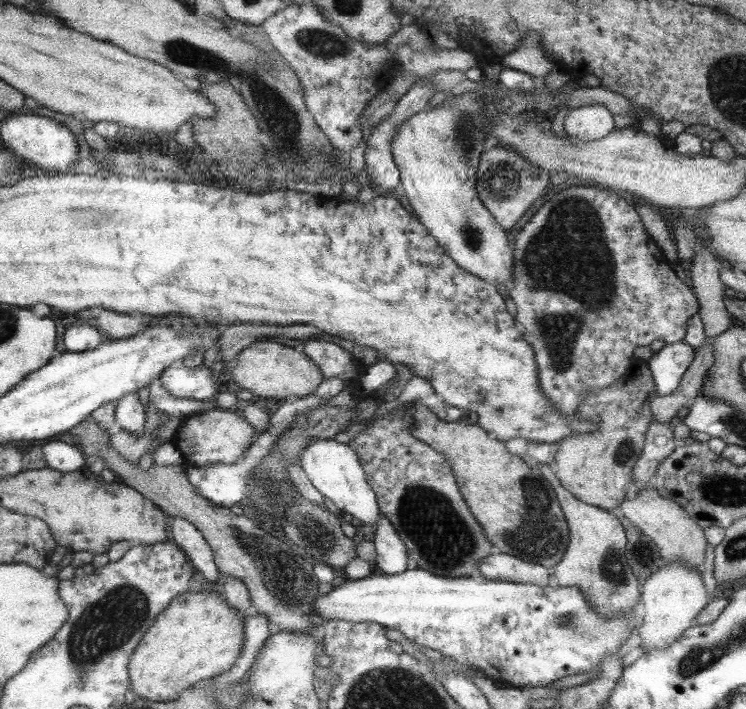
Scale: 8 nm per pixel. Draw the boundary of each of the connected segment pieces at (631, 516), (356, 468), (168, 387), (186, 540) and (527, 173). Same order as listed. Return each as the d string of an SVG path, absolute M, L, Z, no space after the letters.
M649 487L640 492L634 490L630 498L620 504L620 508L626 520L634 523L645 536L656 543L666 563L678 562L680 558L686 560L686 564L694 566L694 570L701 570L708 548L704 530L678 502L668 500L656 488Z
M314 438L302 452L299 464L320 494L332 500L341 514L352 514L356 524L367 528L369 536L374 532L381 518L381 507L377 494L365 476L361 458L354 448L350 448L348 443L340 443L334 439Z
M178 360L162 372L161 380L162 387L172 397L208 402L216 399L223 377L203 365L190 368Z
M174 517L172 520L170 530L174 534L173 541L186 556L190 556L194 566L204 574L209 582L208 585L216 586L218 578L223 577L218 574L219 570L214 562L211 546L192 523L180 517Z
M502 144L481 154L480 170L477 172L477 192L484 205L496 217L498 224L509 231L530 208L530 204L544 194L550 182L548 169L534 165L520 152L507 149Z

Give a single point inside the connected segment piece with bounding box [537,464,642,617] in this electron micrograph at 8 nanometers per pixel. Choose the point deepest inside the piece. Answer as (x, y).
(595, 561)

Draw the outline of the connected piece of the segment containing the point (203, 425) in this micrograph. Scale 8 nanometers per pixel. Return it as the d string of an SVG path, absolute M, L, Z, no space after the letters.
M210 408L203 413L185 416L179 430L172 438L174 446L180 450L186 462L196 468L212 464L232 464L244 455L254 442L255 428L241 416L238 409Z

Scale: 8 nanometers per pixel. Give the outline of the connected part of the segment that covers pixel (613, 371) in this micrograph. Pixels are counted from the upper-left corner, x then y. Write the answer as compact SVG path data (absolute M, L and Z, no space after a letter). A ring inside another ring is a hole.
M574 186L574 188L568 188L566 194L556 194L516 234L513 245L513 256L515 258L518 256L518 258L516 258L516 263L514 264L514 289L511 291L510 297L514 301L518 311L516 317L518 323L523 328L525 339L533 345L534 352L536 352L537 367L540 369L541 390L549 398L550 403L562 415L568 417L568 420L574 419L577 407L580 407L581 402L587 398L587 393L592 393L597 389L604 389L618 383L621 375L624 375L629 370L629 366L634 360L632 356L635 348L638 348L638 346L648 346L654 340L664 340L666 345L684 342L689 319L701 311L697 295L694 294L689 283L682 282L675 273L675 270L670 268L670 264L666 262L666 258L660 252L660 248L646 234L646 230L644 230L644 226L640 222L640 216L636 214L636 210L628 202L624 202L620 196L612 194L611 191L606 192L606 190L598 190L598 188ZM560 250L570 250L570 258L564 252L560 252Z

